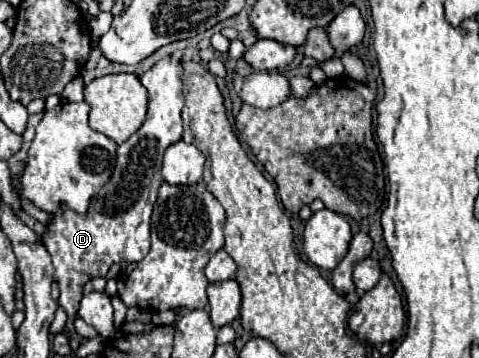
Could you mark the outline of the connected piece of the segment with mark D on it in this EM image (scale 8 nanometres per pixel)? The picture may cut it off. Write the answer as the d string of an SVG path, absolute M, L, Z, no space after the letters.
M171 57L161 59L145 75L141 75L141 83L149 91L147 119L135 135L117 147L117 163L111 181L103 193L91 199L89 211L85 215L79 215L73 209L61 205L61 213L51 215L47 231L41 235L41 241L53 259L55 281L61 289L59 305L67 311L69 317L77 315L83 285L89 279L107 277L107 271L113 263L141 261L151 247L151 211L163 181L159 175L159 163L167 147L181 141L183 137L181 63L173 63Z

